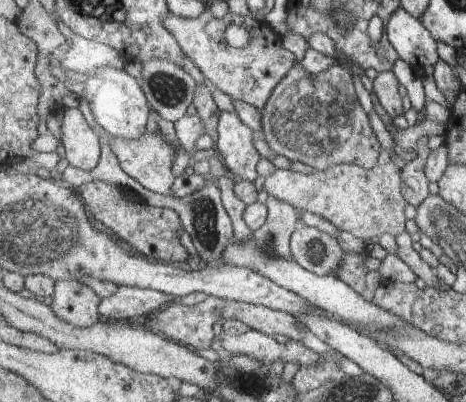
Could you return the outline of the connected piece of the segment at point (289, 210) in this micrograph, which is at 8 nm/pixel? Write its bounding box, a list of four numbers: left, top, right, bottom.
[253,196,302,257]

